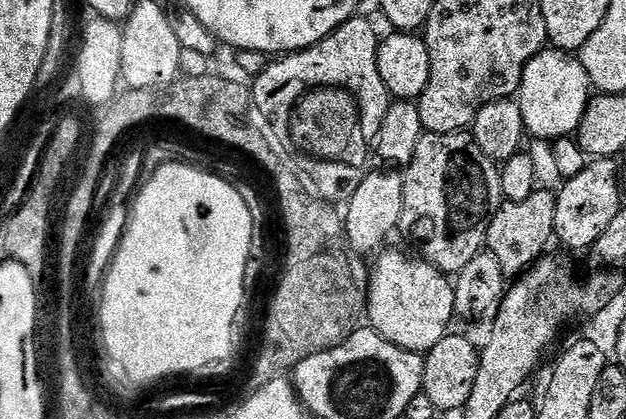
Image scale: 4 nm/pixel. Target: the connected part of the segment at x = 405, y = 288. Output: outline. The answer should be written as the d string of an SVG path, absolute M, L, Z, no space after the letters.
M402 252L377 253L378 261L374 264L374 273L368 276L368 295L366 297L366 310L369 327L383 336L390 343L402 347L404 351L425 354L436 346L451 331L450 319L456 314L455 285L447 273L440 271L435 264L426 260L405 256Z

